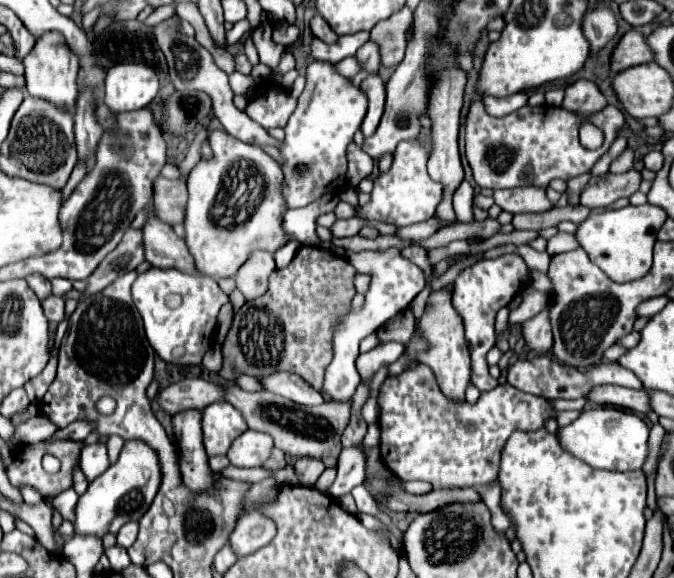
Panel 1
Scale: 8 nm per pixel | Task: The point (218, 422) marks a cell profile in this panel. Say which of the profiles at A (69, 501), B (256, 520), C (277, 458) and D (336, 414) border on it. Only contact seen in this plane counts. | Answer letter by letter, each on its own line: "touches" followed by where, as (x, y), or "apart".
A: apart
B: apart
C: apart
D: touches (239, 411)

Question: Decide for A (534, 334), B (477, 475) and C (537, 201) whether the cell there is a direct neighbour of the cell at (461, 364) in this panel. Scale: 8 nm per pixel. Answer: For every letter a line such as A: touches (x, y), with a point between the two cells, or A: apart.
A: apart
B: touches (439, 386)
C: apart

